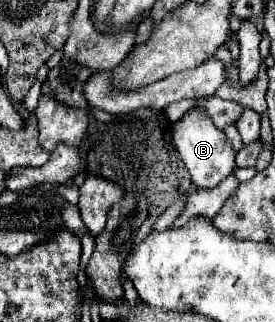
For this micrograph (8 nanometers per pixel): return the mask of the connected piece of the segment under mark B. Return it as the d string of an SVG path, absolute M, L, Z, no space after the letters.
M191 108L179 122L173 124L173 144L185 162L191 180L199 188L215 188L235 168L235 150L227 140L225 132L219 130L201 108Z

